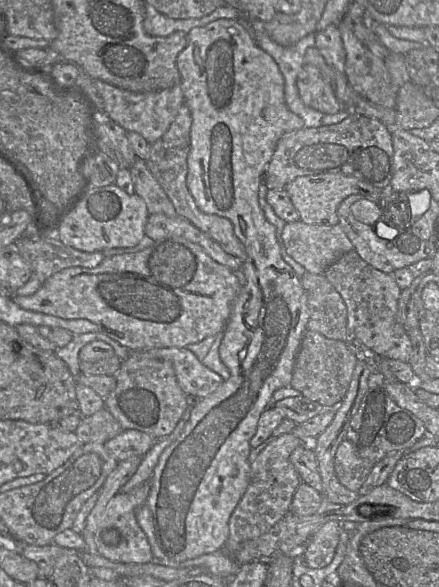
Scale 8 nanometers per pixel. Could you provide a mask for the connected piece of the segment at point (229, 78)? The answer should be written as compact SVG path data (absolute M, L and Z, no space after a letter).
M218 19L208 23L206 26L195 27L190 30L188 33L188 44L177 57L177 67L181 75L184 104L188 106L192 115L190 152L187 159L187 187L200 210L208 214L217 214L231 221L234 233L242 242L246 251L246 258L241 265L241 269L245 276L245 283L240 288L232 304L231 314L224 327L223 339L219 346L220 359L229 369L230 376L228 379L224 380L214 392L197 401L182 433L161 454L150 481L150 493L146 503L153 512L157 542L166 557L171 561L185 562L224 548L229 537L230 516L245 493L250 479L250 462L248 460L250 450L252 449L250 440L256 432L261 414L273 402L274 392L277 389L291 386L296 357L303 335L307 331L306 326L310 315L307 306L307 295L301 284L300 277L298 277L291 266L283 260L276 239L275 226L266 219L258 202L259 187L263 183L266 167L273 156L278 141L285 133L304 128L303 119L291 112L287 107L284 93L284 77L277 63L257 45L250 31L239 23L238 20Z

